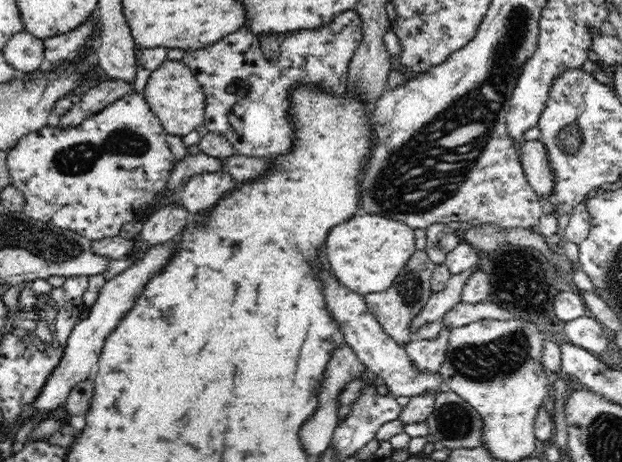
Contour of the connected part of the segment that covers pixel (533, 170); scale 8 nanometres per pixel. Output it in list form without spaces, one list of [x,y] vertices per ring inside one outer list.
[[[538,140],[525,141],[520,146],[519,157],[530,186],[539,197],[550,199],[554,194],[554,172],[548,161],[546,145]]]

